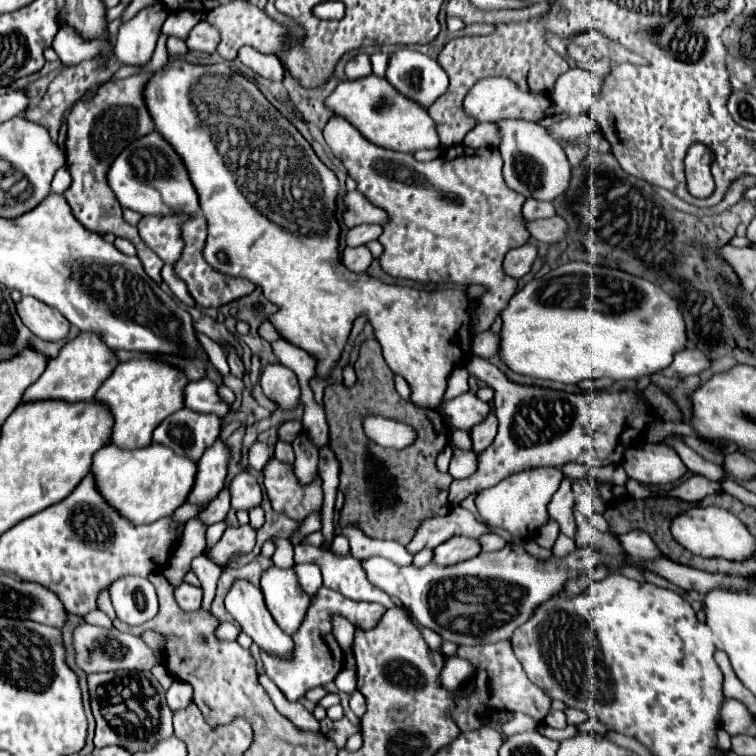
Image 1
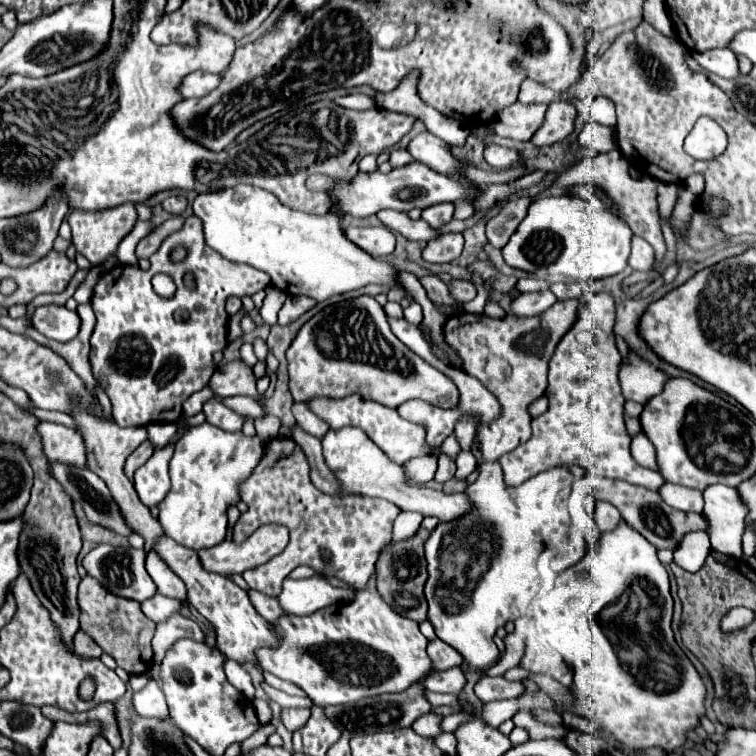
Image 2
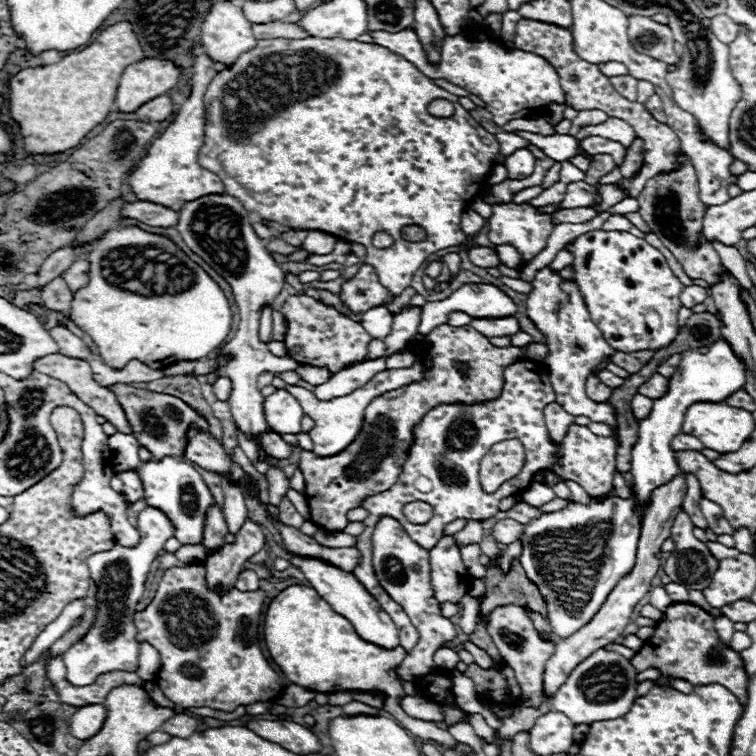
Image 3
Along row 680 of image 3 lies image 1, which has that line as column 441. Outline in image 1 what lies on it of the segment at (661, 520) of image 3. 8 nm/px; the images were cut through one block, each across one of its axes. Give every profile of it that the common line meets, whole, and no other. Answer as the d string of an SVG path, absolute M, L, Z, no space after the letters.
M454 536L442 542L434 550L434 560L438 560L438 564L458 564L458 560L468 560L470 556L478 556L480 550L482 548L480 548L478 538Z

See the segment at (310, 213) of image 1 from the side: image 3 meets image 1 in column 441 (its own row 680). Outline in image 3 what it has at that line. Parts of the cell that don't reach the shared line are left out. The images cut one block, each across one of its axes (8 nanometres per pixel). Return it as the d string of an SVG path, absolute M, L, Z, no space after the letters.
M294 584L294 586L288 586L286 590L282 590L268 606L266 610L266 616L264 616L264 642L268 646L268 652L272 656L272 660L280 666L280 670L284 672L284 676L292 682L292 684L298 684L298 686L304 686L308 690L314 690L314 692L324 692L324 694L330 694L330 692L338 692L338 690L356 690L356 692L372 692L372 694L382 694L384 696L384 710L394 714L394 718L406 728L410 730L414 736L418 738L424 738L424 740L434 740L436 744L444 746L444 748L456 748L458 742L446 732L446 730L440 730L436 724L432 722L424 722L424 720L416 720L416 718L410 718L402 706L400 706L400 700L404 696L408 696L404 692L404 680L400 680L396 676L396 668L398 664L406 658L406 650L402 646L394 648L394 650L386 650L386 648L380 648L372 642L366 642L362 640L354 626L340 614L336 614L328 602L324 602L314 588L310 586L302 586L302 584Z

